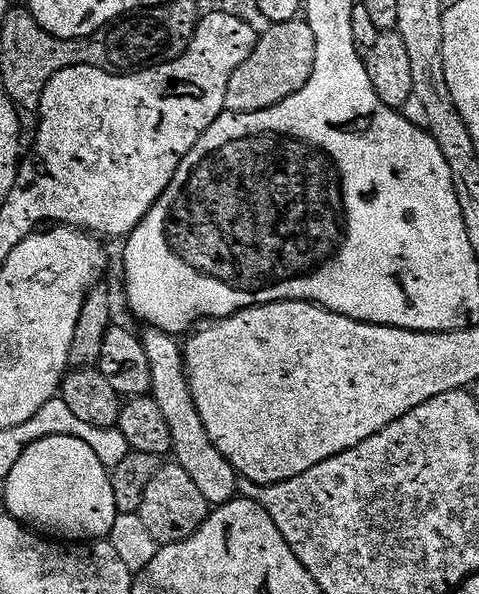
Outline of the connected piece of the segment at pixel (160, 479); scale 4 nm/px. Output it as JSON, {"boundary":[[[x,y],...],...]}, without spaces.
{"boundary":[[[168,462],[158,469],[158,473],[154,473],[154,481],[146,485],[146,493],[142,493],[142,505],[138,512],[142,517],[142,525],[146,525],[150,537],[154,537],[158,545],[186,541],[206,522],[210,514],[210,505],[206,497],[202,497],[198,485],[194,485],[190,473],[186,473],[186,469],[182,469],[179,463]]]}

